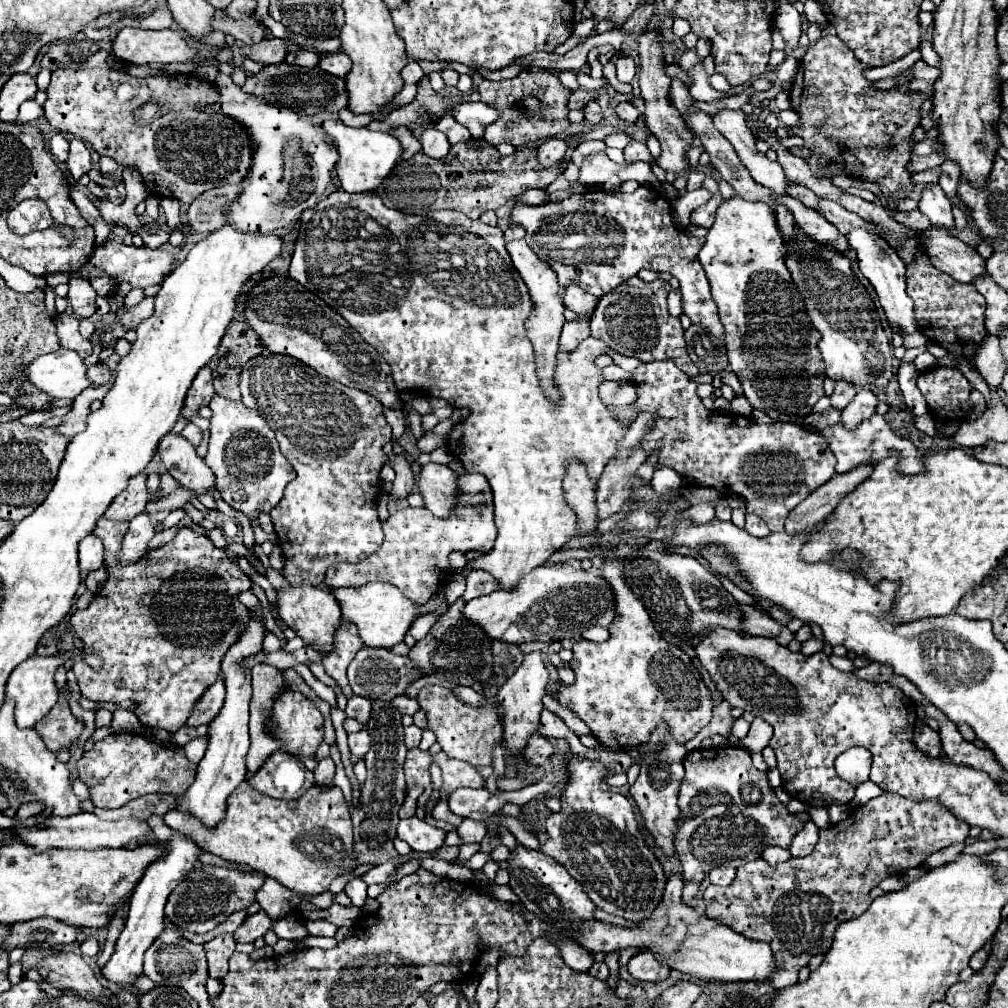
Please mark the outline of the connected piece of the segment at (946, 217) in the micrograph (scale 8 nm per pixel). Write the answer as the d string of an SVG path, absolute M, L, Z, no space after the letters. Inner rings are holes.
M926 185L920 197L918 207L934 225L954 227L954 215L952 215L952 203L942 191L940 185Z

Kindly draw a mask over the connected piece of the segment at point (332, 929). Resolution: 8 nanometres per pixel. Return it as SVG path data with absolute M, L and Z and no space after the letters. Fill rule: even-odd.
M308 921L306 925L310 935L320 935L320 937L334 937L336 935L336 925L328 923L328 921Z

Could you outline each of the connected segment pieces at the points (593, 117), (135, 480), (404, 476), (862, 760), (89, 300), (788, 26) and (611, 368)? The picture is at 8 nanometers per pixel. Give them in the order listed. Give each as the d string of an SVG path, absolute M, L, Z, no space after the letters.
M588 101L588 105L584 107L584 113L586 113L586 121L590 123L598 123L602 119L602 111L596 101Z
M138 473L126 485L126 489L110 503L106 509L108 519L132 519L134 515L142 513L148 503L148 489L146 489L146 473Z
M394 453L388 459L388 465L396 471L396 479L392 485L392 495L396 497L408 497L414 491L414 473L412 473L412 465L406 457Z
M850 747L844 753L838 755L836 759L836 773L850 785L864 783L870 772L872 765L872 755L864 747Z
M72 279L70 281L70 291L68 291L68 301L78 319L88 319L94 315L94 299L96 293L92 285L84 279Z
M790 3L778 7L774 21L776 21L776 27L780 29L784 41L790 47L796 47L798 39L800 39L800 13L796 11L796 7Z
M611 364L602 370L604 380L606 381L618 381L620 379L630 379L632 373L625 371L616 364Z

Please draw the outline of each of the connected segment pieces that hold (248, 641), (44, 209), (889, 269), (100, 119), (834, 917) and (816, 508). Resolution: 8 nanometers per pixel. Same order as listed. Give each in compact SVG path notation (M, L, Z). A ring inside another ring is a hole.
M252 615L252 619L250 619L246 631L242 633L242 637L224 655L222 675L224 675L224 681L226 681L226 699L224 699L224 705L222 705L218 717L210 723L210 741L208 741L206 755L198 763L196 781L190 785L190 789L186 789L186 793L180 795L178 805L176 805L176 809L180 813L194 815L208 829L214 829L220 823L220 819L224 819L230 793L242 781L246 781L246 773L248 773L246 755L248 755L248 749L250 749L248 703L250 703L250 697L252 697L252 683L250 683L250 669L238 667L238 661L248 657L248 655L258 653L262 649L262 637L264 637L264 627L262 627L260 619L256 615Z
M26 199L18 203L8 215L8 227L18 235L28 235L30 231L58 227L58 231L66 239L74 239L74 229L70 229L68 225L56 225L56 221L50 217L48 205L38 199Z
M852 227L850 233L846 235L850 247L858 253L858 265L864 277L868 277L868 281L874 285L878 299L884 307L886 319L890 325L898 325L898 329L902 329L904 335L912 335L918 329L918 321L914 321L914 301L910 301L910 297L906 295L906 265L900 261L898 253L876 233L868 233L862 227Z
M100 49L98 53L88 57L84 65L78 69L64 67L52 71L48 99L44 103L44 117L56 131L72 133L78 135L82 141L88 141L98 155L108 155L122 167L136 167L146 187L154 195L172 197L190 205L200 193L208 189L244 181L252 165L254 149L246 127L228 115L210 113L204 109L216 103L218 99L220 91L208 79L200 79L196 75L166 75L166 73L138 79L108 67L106 51ZM146 101L162 105L166 113L154 119L150 125L140 125L134 119L134 111L146 105Z
M882 793L876 799L870 799L866 805L856 807L854 813L826 829L820 829L820 839L814 851L806 857L792 857L786 863L770 867L762 857L742 865L732 885L714 887L710 885L704 891L706 915L718 923L728 925L740 935L770 943L776 957L776 971L770 981L776 989L790 987L798 981L798 971L808 965L810 957L826 953L832 945L834 931L840 923L850 921L862 915L870 905L870 889L876 887L884 877L892 873L902 873L908 867L918 867L926 861L928 853L940 851L954 843L962 843L968 837L970 825L956 819L944 805L938 801L910 801L896 793Z
M858 465L850 473L836 473L830 481L826 481L826 485L814 489L806 501L790 511L790 517L786 519L786 533L810 531L810 527L818 521L824 521L850 491L872 475L872 469L874 465Z

